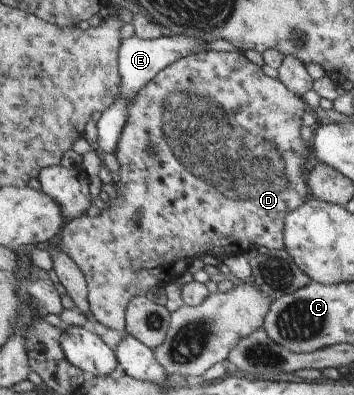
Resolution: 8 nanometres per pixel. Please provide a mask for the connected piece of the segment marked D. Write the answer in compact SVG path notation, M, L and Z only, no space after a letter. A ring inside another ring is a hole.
M207 51L206 53L191 54L177 60L165 70L157 74L139 94L130 108L130 119L127 126L123 128L119 148L115 157L120 163L120 179L114 185L117 192L115 198L107 201L107 207L100 212L98 217L89 217L87 214L76 219L66 221L61 232L60 247L67 252L75 264L81 267L83 274L90 287L91 311L95 319L106 328L117 330L124 334L126 332L127 309L134 297L147 294L153 286L163 286L175 282L182 276L187 268L191 266L194 258L199 254L209 254L223 261L230 255L239 255L245 251L255 250L256 247L264 246L267 250L286 249L285 218L298 209L304 202L309 188L305 182L303 166L305 166L305 152L311 144L301 138L303 128L303 100L293 91L289 90L281 80L270 78L263 72L261 66L253 64L243 51L221 52Z

